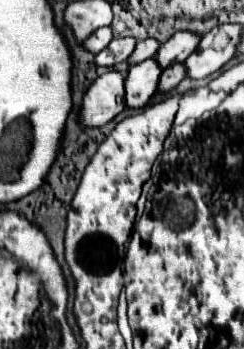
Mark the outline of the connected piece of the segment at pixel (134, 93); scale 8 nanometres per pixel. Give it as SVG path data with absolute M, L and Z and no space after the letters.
M154 58L134 64L126 76L126 104L130 108L144 108L150 96L158 90L162 68Z

